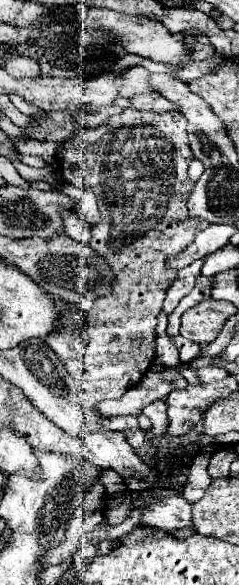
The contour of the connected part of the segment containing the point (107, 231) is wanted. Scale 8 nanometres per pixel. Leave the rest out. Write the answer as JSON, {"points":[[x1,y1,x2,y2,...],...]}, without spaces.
{"points":[[127,108,109,126,113,128,109,128,109,132,99,142,87,148,83,148,81,144,67,144,61,158,61,178,67,184,89,188,97,196,101,220,91,226,93,238,89,246,97,250,97,254,101,254,101,258,115,274,115,280,111,284,113,292,109,296,97,298,87,314,89,344,85,356,79,360,79,368,73,370,73,366,67,366,67,372,83,394,81,406,89,430,97,430,103,424,103,418,97,418,97,414,93,414,93,404,105,398,119,398,149,370,155,358,157,314,161,312,165,290,177,276,177,270,165,266,167,258,173,254,177,256,207,226,205,220,191,216,187,210,187,200,195,186,195,182,191,182,187,176,189,160,193,160,187,140,187,118,177,110,159,112,153,118,153,112]]}

